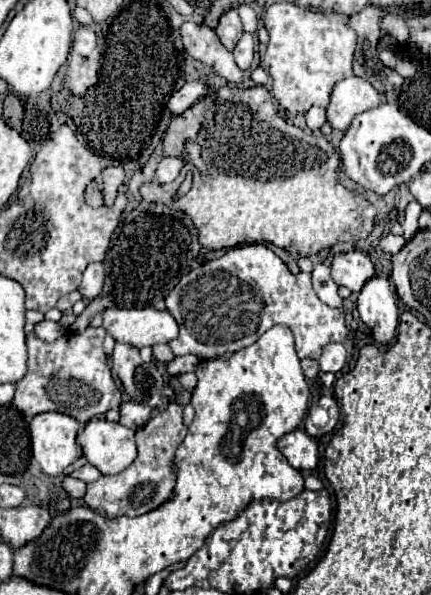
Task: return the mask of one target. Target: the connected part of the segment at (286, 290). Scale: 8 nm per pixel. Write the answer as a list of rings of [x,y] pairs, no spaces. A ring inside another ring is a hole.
[[[264,244],[230,248],[222,258],[182,275],[166,296],[166,308],[180,328],[178,338],[170,342],[176,356],[196,354],[216,358],[226,350],[238,352],[254,344],[268,328],[284,324],[294,334],[298,358],[318,360],[326,344],[344,342],[348,336],[344,310],[324,304],[312,290],[311,274],[302,271],[292,274]]]

